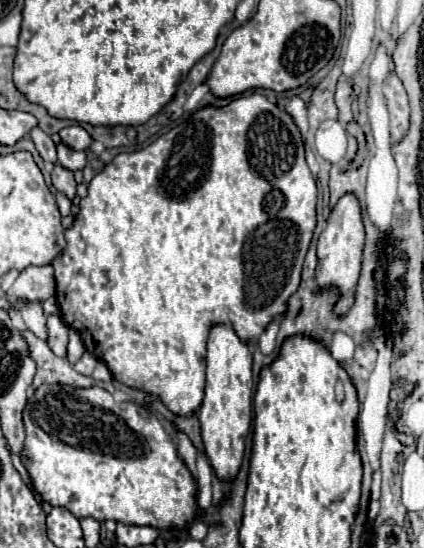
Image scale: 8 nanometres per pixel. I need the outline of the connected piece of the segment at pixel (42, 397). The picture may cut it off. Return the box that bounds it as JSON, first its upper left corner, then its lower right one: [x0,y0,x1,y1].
[19,383,197,529]

